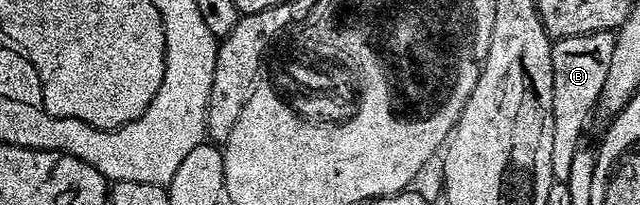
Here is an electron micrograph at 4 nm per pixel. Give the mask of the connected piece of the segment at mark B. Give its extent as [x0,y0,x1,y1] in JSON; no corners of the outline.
[551,32,616,182]

